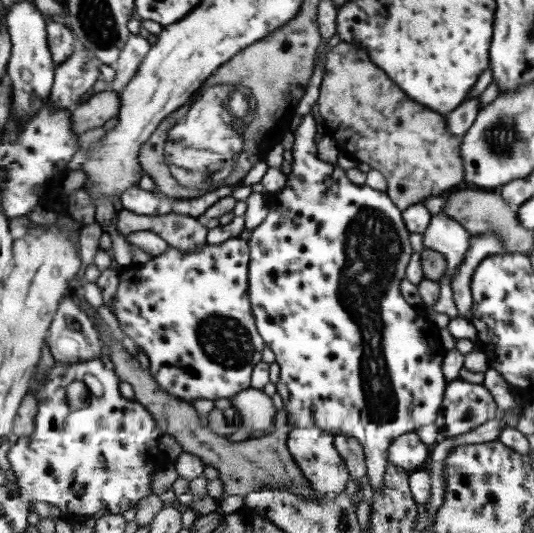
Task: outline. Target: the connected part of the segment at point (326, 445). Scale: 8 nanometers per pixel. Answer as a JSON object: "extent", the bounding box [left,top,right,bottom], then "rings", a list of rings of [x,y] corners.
{"extent":[287,428,352,494],"rings":[[[295,428],[287,439],[288,450],[302,469],[303,475],[311,482],[311,486],[318,493],[336,494],[346,490],[352,479],[344,457],[336,448],[336,437],[327,430],[312,428]]]}

